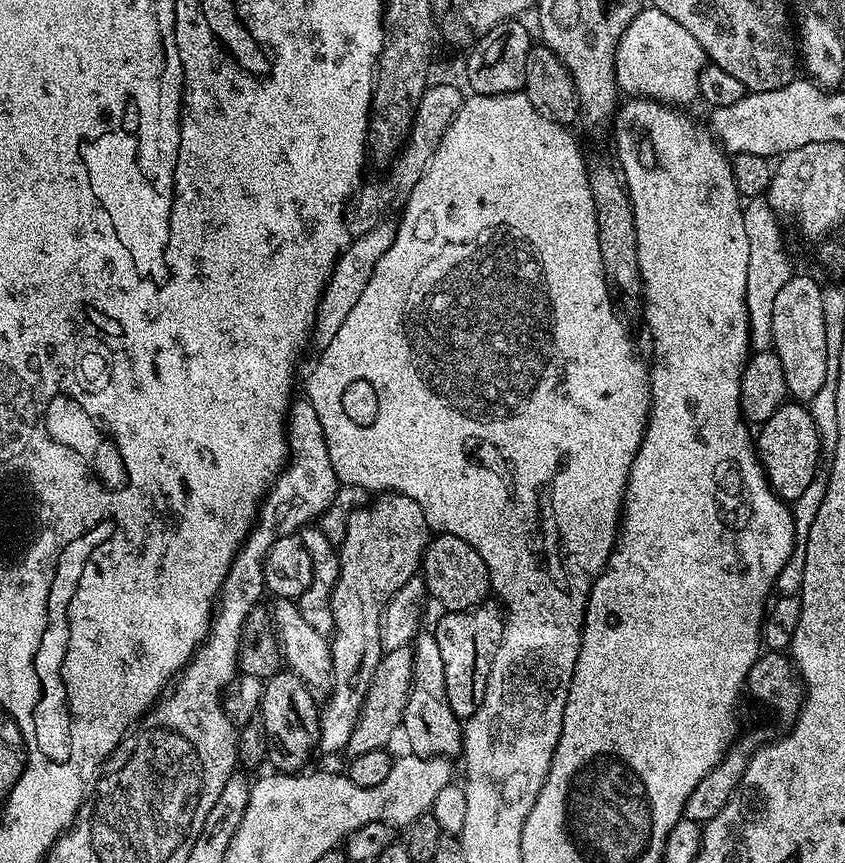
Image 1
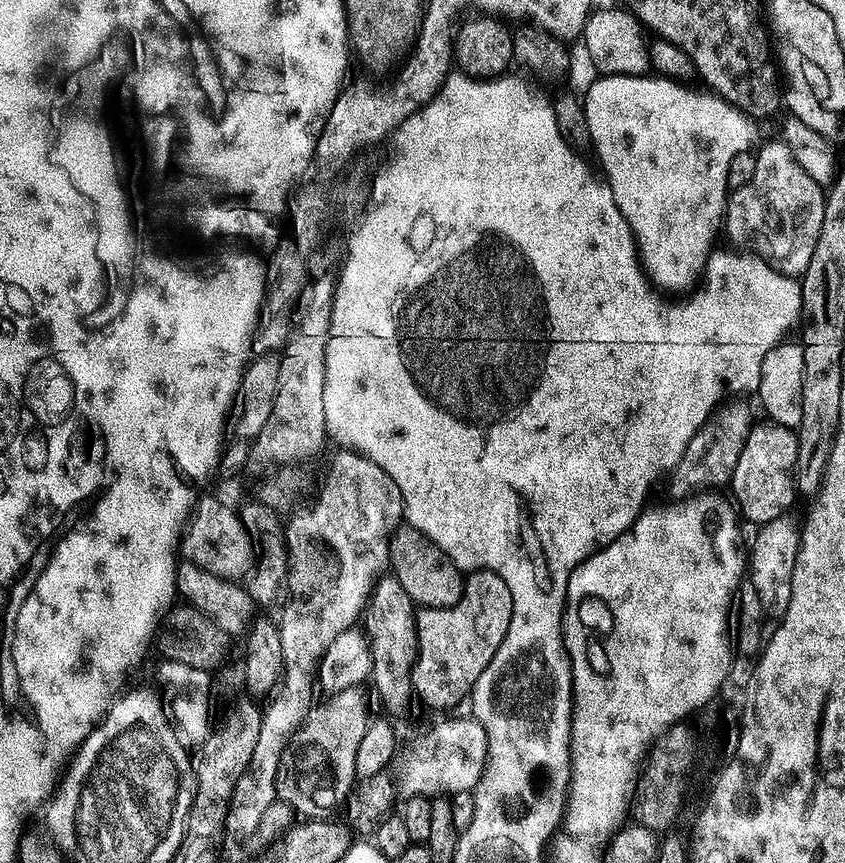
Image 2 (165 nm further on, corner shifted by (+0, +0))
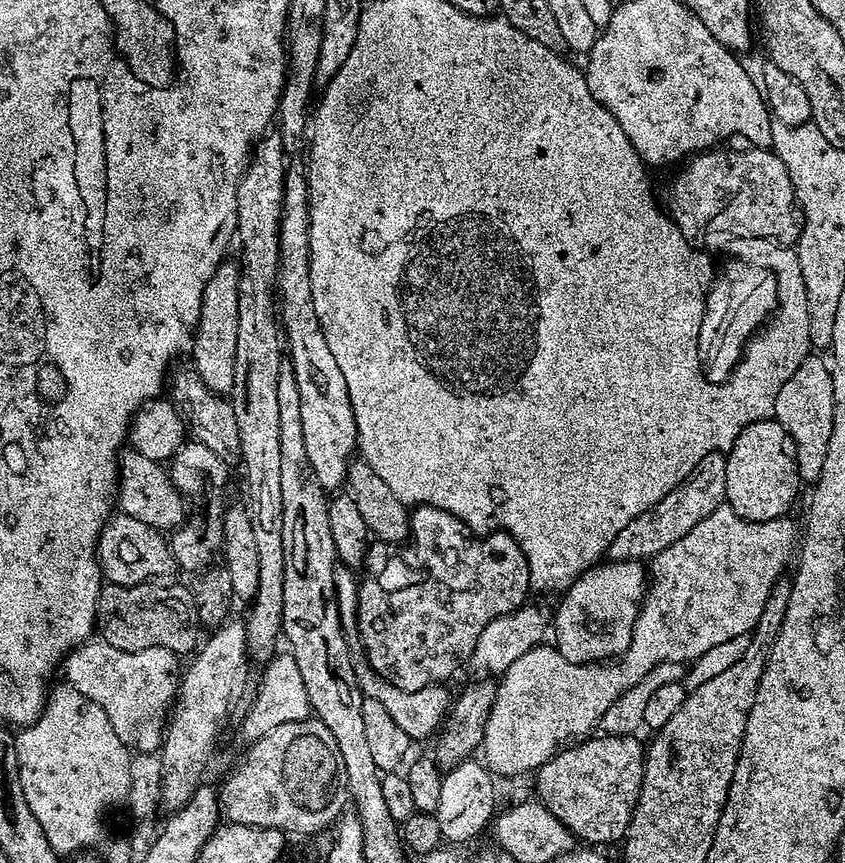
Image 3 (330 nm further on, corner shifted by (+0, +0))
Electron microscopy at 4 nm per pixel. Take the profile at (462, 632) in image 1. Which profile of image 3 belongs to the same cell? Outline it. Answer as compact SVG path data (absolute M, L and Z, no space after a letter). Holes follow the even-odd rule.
M421 504L419 506L413 507L410 512L410 539L403 546L393 547L391 550L389 545L383 542L376 542L369 547L368 555L364 557L364 563L362 568L362 573L364 572L364 581L360 584L360 636L364 639L364 652L368 655L368 664L373 668L374 671L377 672L378 675L384 679L383 683L385 685L391 686L398 691L402 692L417 692L418 690L422 690L423 688L430 688L433 686L443 685L444 680L448 680L452 675L455 674L456 671L460 668L460 663L462 665L469 659L472 651L475 648L475 644L478 642L479 635L482 634L482 630L485 630L486 626L489 626L492 619L498 619L498 617L506 614L510 614L515 611L521 605L525 603L526 597L524 595L527 592L530 592L530 585L528 582L528 574L527 569L528 563L526 562L526 558L524 557L524 551L518 546L518 542L515 538L512 537L508 532L490 532L487 533L483 538L479 535L471 532L463 522L461 522L458 518L454 518L454 514L450 514L446 510L442 510L441 508L435 508L434 506L430 506L429 504Z

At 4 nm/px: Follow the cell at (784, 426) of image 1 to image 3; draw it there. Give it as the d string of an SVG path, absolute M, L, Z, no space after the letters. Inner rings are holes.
M775 418L746 426L727 449L726 502L743 520L766 522L787 517L800 487L794 442Z

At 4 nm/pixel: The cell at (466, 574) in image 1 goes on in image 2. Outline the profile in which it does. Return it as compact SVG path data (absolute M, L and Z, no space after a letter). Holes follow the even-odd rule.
M407 522L388 537L388 568L402 582L402 590L406 590L413 605L420 608L453 608L464 593L466 580L461 569Z

